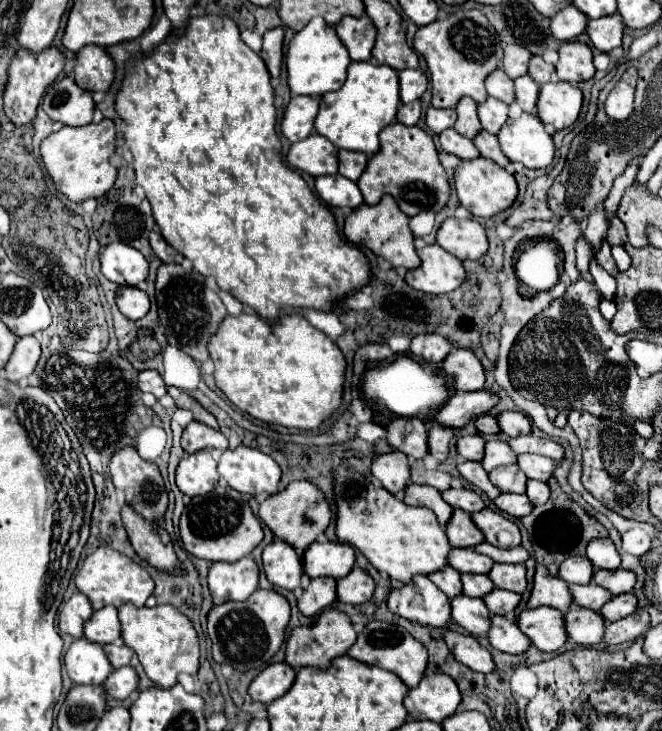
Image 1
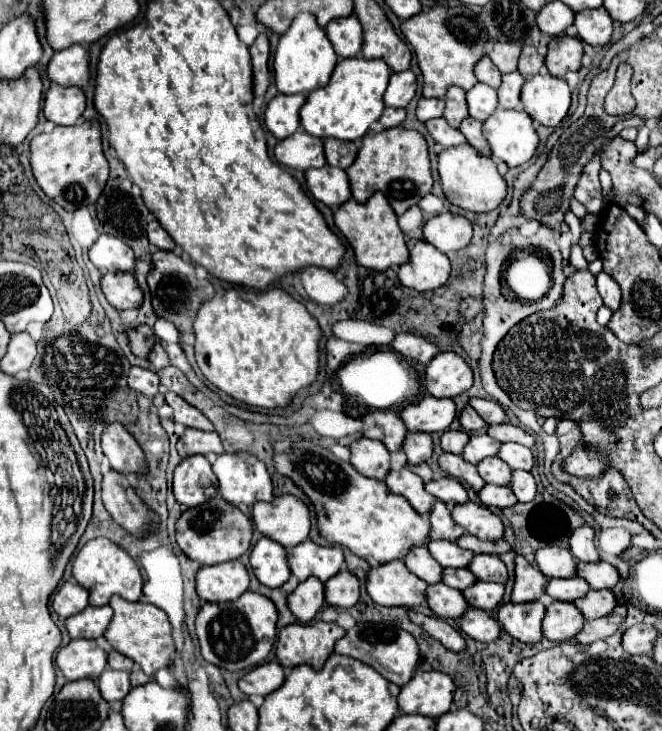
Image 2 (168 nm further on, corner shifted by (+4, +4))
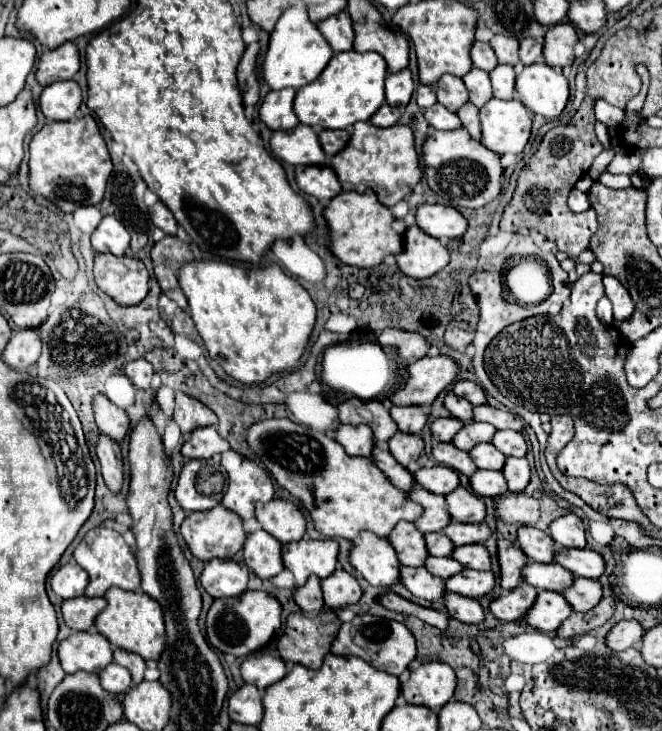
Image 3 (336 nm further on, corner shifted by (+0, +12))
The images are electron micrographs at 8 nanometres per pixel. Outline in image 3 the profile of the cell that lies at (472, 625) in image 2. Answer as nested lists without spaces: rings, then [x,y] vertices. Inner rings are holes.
[[[446,592],[444,594],[444,606],[446,606],[450,618],[456,618],[464,624],[480,624],[484,620],[484,610],[482,610],[480,602],[474,598]]]

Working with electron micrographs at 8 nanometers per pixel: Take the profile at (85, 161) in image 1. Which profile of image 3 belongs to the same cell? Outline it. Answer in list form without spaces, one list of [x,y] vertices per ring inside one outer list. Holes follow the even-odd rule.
[[[92,116],[70,122],[50,122],[30,140],[30,190],[34,196],[48,198],[62,212],[74,212],[78,206],[100,204],[106,182],[112,172],[108,148]]]

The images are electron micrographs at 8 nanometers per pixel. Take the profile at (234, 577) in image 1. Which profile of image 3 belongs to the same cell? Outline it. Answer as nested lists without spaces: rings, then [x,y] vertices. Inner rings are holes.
[[[210,560],[204,564],[200,584],[212,598],[240,596],[248,586],[248,568],[236,560]]]

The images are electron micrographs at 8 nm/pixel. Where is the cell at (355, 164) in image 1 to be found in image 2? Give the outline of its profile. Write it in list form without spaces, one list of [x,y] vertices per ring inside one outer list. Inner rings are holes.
[[[324,140],[324,148],[326,148],[326,160],[330,166],[336,168],[350,168],[352,162],[356,160],[358,154],[358,146],[354,142],[342,142],[342,140]]]

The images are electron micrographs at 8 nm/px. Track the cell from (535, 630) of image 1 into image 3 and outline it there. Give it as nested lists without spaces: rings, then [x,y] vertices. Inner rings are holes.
[[[522,582],[514,590],[494,598],[490,602],[490,612],[502,622],[518,622],[524,616],[524,612],[528,612],[528,608],[534,604],[534,600],[536,588]]]

